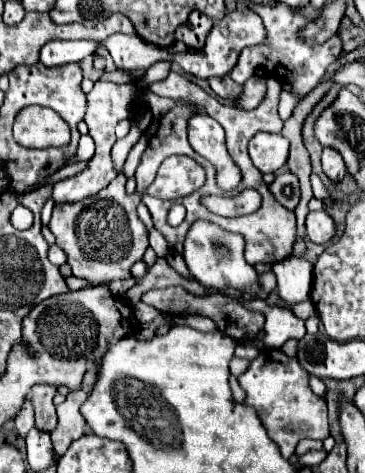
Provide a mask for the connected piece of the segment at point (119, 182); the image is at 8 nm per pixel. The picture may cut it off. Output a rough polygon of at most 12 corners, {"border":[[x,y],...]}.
{"border":[[121,172],[55,204],[49,230],[73,276],[127,280],[149,246]]}

